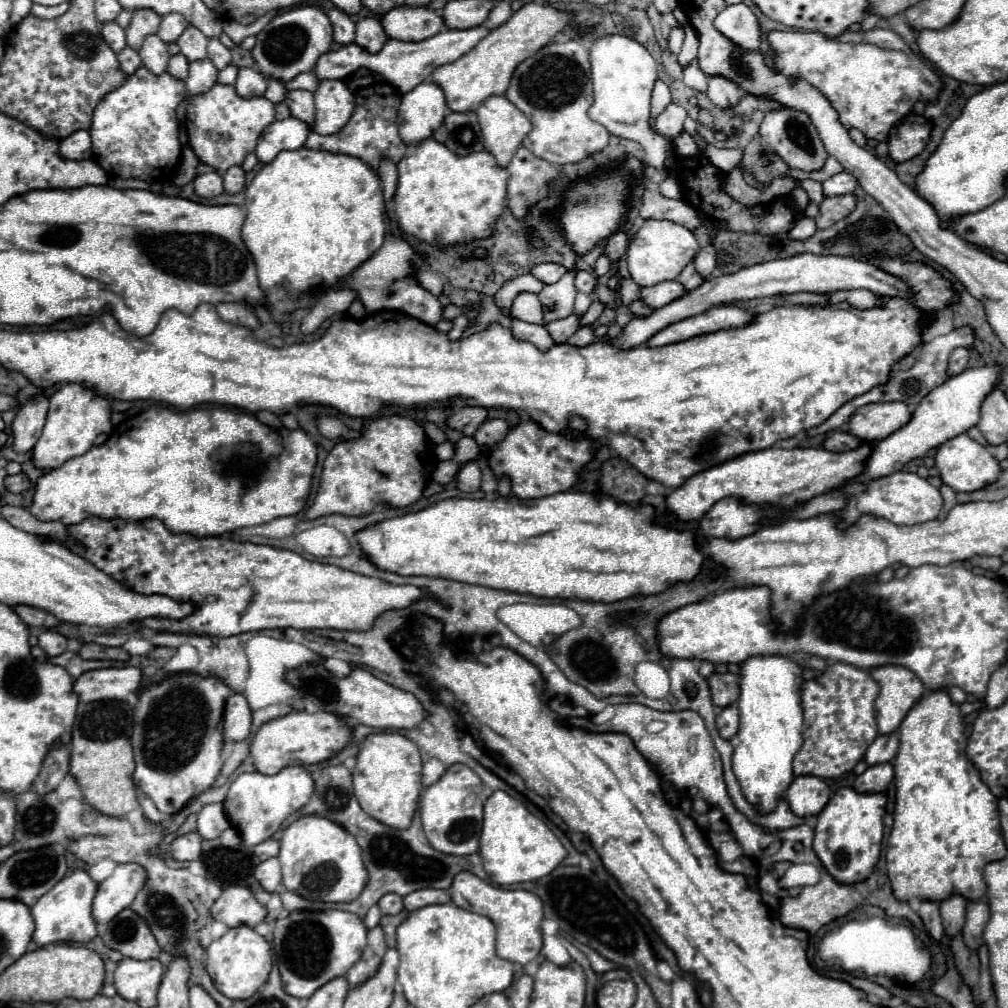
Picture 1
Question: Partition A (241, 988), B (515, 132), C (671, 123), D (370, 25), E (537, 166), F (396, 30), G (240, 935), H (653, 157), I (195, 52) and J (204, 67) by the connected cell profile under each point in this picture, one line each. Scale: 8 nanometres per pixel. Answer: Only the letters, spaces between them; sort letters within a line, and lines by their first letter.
A G
B
C
D
E
F
H
I
J

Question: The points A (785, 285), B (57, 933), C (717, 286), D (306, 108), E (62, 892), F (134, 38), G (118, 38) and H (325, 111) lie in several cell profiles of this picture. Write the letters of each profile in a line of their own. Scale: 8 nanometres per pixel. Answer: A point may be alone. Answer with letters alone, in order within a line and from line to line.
A C
B E
D
F
G
H

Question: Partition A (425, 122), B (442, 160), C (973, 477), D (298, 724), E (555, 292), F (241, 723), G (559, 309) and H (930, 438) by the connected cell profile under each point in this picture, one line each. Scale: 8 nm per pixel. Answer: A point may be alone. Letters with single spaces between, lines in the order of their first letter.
A
B
C
D
E G
F
H

